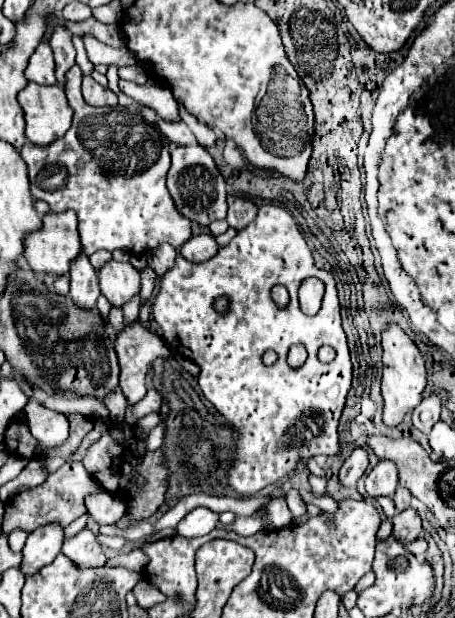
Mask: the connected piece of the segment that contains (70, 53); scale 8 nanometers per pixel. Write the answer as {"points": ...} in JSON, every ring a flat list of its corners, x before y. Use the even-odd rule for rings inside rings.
{"points":[[57,25,51,37,51,49,55,53,55,77,61,87,65,87,65,73,75,65,75,47,71,43,71,33,67,27]]}

